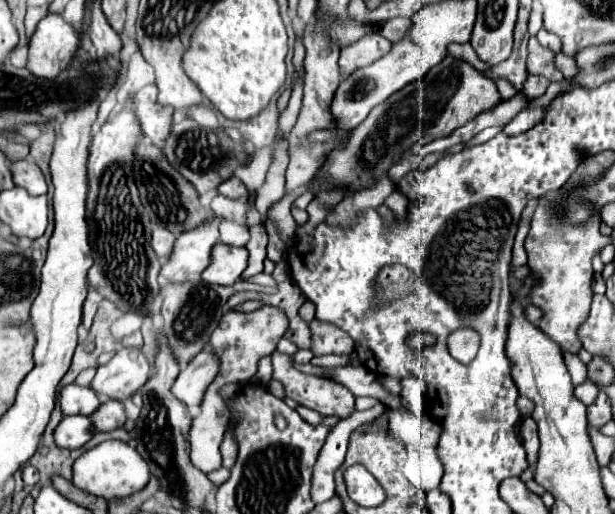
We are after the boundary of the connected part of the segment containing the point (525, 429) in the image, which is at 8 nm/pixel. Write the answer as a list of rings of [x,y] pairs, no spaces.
[[[524,417],[520,423],[520,437],[524,443],[524,449],[528,453],[528,463],[534,469],[534,465],[538,463],[538,449],[540,449],[540,441],[538,441],[538,427],[534,423],[532,417]]]

